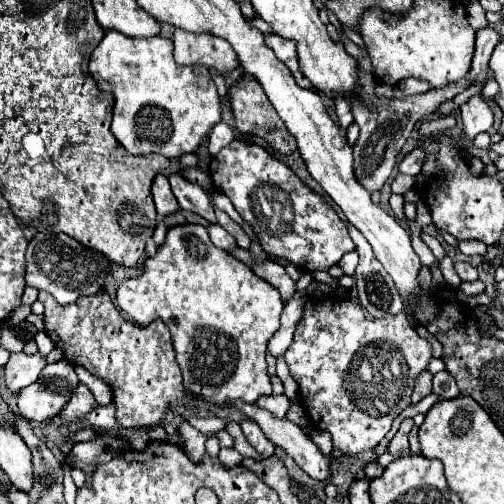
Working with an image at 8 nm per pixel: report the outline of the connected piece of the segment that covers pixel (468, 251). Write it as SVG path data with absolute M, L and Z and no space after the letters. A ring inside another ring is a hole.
M460 241L458 243L458 249L464 253L464 255L484 255L486 253L486 245L480 243L480 241Z

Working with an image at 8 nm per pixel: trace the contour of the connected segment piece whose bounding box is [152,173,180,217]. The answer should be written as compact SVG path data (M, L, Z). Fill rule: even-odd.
M160 173L156 179L154 179L154 185L152 185L152 197L154 197L154 203L156 203L156 209L158 209L158 215L170 215L170 213L176 213L180 209L178 201L174 201L174 193L168 185L168 179Z

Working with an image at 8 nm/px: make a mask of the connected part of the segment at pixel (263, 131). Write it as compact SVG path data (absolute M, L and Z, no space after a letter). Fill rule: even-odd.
M244 75L244 79L240 83L236 83L230 91L230 103L232 103L232 111L234 111L234 119L236 119L236 129L240 133L248 133L252 137L260 137L268 149L274 151L274 155L290 155L292 151L296 151L296 143L294 137L290 135L290 131L286 129L284 121L278 117L278 113L274 111L274 107L270 105L270 101L264 97L266 93L262 93L262 87L258 85L258 81L254 81L252 77Z

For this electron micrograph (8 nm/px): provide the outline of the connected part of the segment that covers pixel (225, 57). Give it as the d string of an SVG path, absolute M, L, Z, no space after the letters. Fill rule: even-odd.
M182 29L174 33L174 59L178 65L204 65L226 77L238 67L238 57L228 41L210 37L206 33L196 35Z

